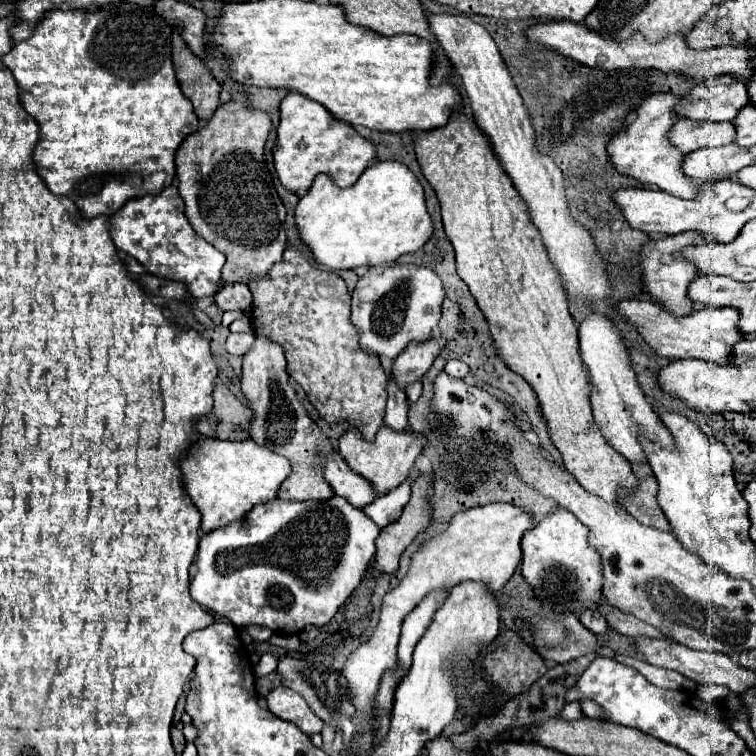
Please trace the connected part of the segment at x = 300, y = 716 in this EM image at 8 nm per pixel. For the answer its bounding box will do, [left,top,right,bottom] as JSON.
[267,687,323,735]

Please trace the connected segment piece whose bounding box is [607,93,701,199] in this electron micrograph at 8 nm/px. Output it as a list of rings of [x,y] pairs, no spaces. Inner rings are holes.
[[[655,93],[647,99],[643,99],[639,109],[635,109],[635,119],[631,123],[623,125],[615,135],[611,135],[609,145],[607,145],[607,155],[613,163],[613,167],[621,175],[633,177],[647,185],[655,185],[661,191],[671,193],[675,197],[695,199],[697,191],[701,189],[701,181],[693,181],[683,175],[681,163],[683,163],[685,155],[667,141],[667,131],[677,121],[677,115],[673,113],[677,103],[679,103],[679,97],[663,95],[663,93]]]

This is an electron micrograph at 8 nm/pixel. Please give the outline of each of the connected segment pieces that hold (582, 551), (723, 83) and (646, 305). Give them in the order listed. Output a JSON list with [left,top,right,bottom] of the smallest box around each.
[[521,509,603,615],[679,75,749,121],[615,301,741,363]]

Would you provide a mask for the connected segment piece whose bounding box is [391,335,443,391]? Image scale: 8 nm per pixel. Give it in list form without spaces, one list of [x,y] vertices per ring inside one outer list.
[[[437,335],[431,337],[425,343],[419,345],[411,345],[407,347],[395,361],[391,367],[391,377],[395,379],[395,383],[399,383],[399,387],[403,387],[403,391],[419,381],[427,369],[431,367],[431,363],[435,361],[435,357],[443,351],[443,339],[439,339]]]

